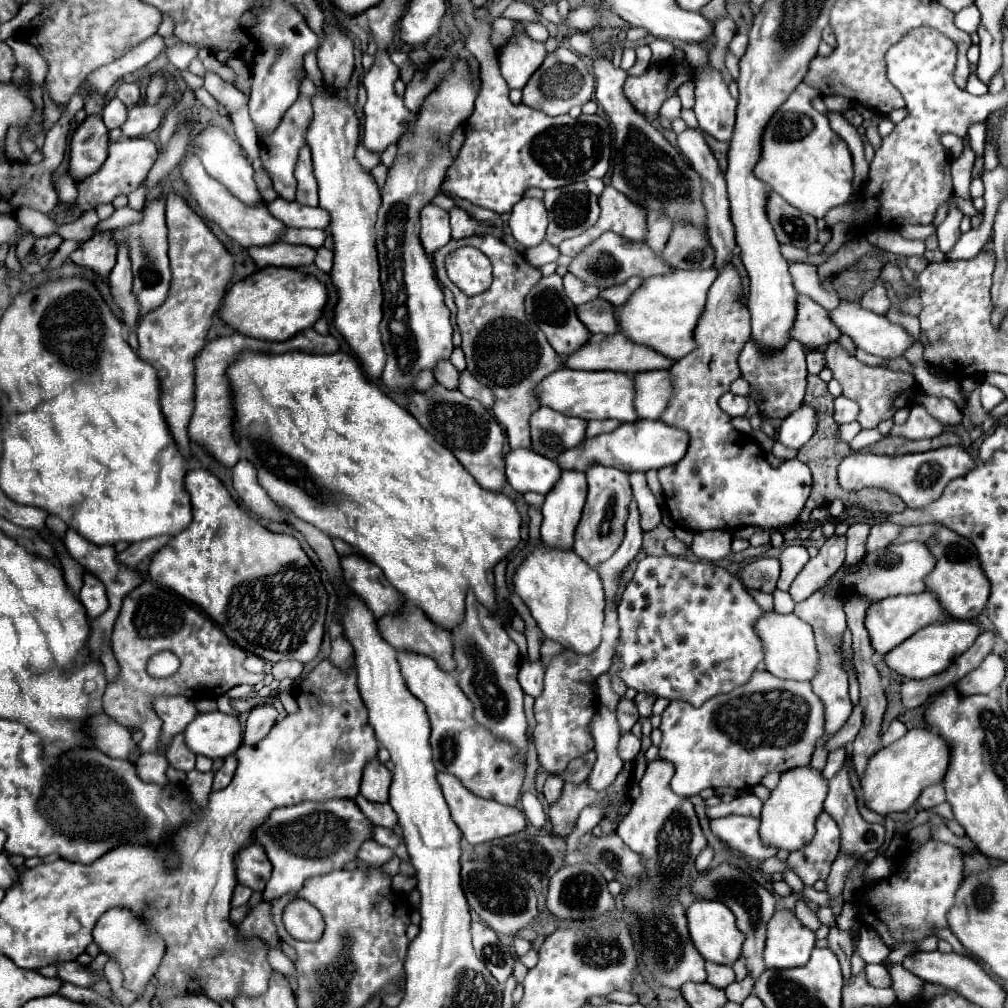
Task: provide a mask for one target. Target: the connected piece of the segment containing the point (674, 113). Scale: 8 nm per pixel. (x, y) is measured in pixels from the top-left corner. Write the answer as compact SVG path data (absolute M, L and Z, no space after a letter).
M673 94L663 102L663 106L659 110L659 116L665 116L667 120L673 120L673 118L679 116L679 112L681 112L681 100L679 100L677 94Z

